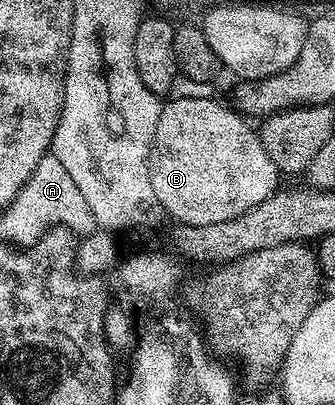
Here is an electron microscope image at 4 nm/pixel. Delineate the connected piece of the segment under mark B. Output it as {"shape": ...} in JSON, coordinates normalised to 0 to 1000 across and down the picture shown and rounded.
{"shape":[[[639,240],[627,242],[504,242],[481,264],[475,299],[466,306],[463,336],[445,368],[442,435],[454,464],[454,491],[475,499],[484,514],[516,538],[525,551],[549,558],[606,560],[621,553],[654,553],[675,543],[707,541],[725,523],[746,521],[764,504],[824,477],[839,444],[836,422],[821,415],[818,398],[800,385],[785,365],[785,356],[770,336],[770,323],[749,309],[704,269],[687,259],[666,259],[645,249]]]}

